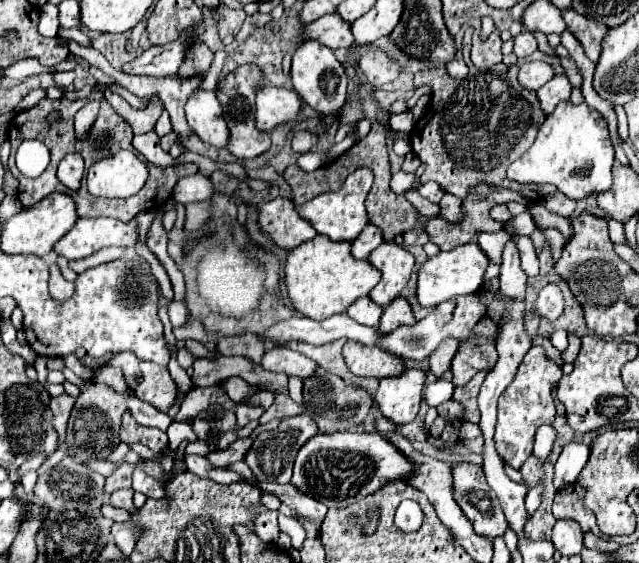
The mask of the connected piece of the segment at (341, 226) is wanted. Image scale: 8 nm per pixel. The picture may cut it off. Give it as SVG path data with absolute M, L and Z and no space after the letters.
M360 168L356 172L352 172L344 186L336 192L324 192L320 196L316 196L312 202L306 202L302 206L296 206L298 214L308 220L314 230L318 234L324 234L328 236L330 240L338 240L338 242L352 242L360 232L362 228L368 224L368 218L366 218L366 208L364 208L364 200L368 196L372 188L372 172L368 168Z

